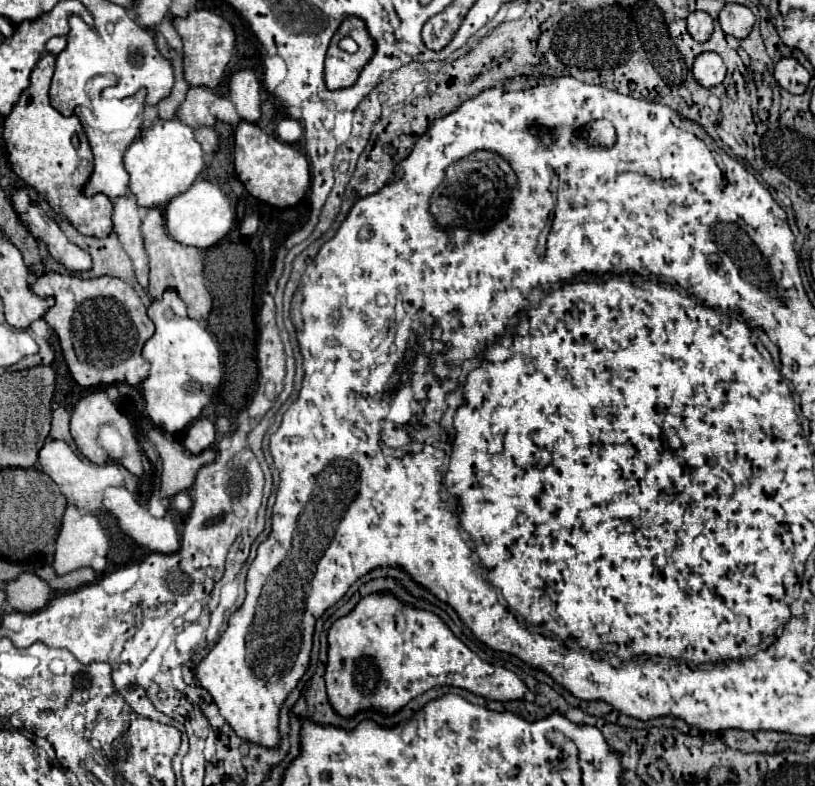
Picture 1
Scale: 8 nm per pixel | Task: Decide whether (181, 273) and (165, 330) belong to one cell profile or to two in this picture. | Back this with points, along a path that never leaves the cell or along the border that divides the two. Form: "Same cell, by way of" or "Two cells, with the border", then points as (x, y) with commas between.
Two cells, with the border (153, 300), (162, 298), (163, 292), (167, 288), (173, 288), (173, 290), (179, 293), (182, 301), (186, 304), (188, 315), (192, 319), (206, 322)

